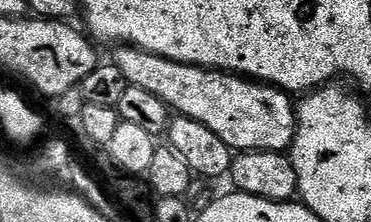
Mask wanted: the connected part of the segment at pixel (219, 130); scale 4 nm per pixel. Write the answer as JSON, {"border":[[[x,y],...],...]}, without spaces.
{"border":[[[121,46],[116,49],[115,62],[119,70],[123,70],[123,78],[131,88],[147,90],[147,94],[155,94],[176,115],[190,116],[195,122],[207,126],[211,134],[223,138],[227,147],[238,152],[284,152],[293,147],[293,139],[297,133],[297,109],[295,100],[288,92],[282,92],[271,84],[262,84],[244,76],[234,76],[232,72],[218,72],[212,68],[197,68],[194,64],[184,64],[163,58],[154,52],[142,48]]]}

